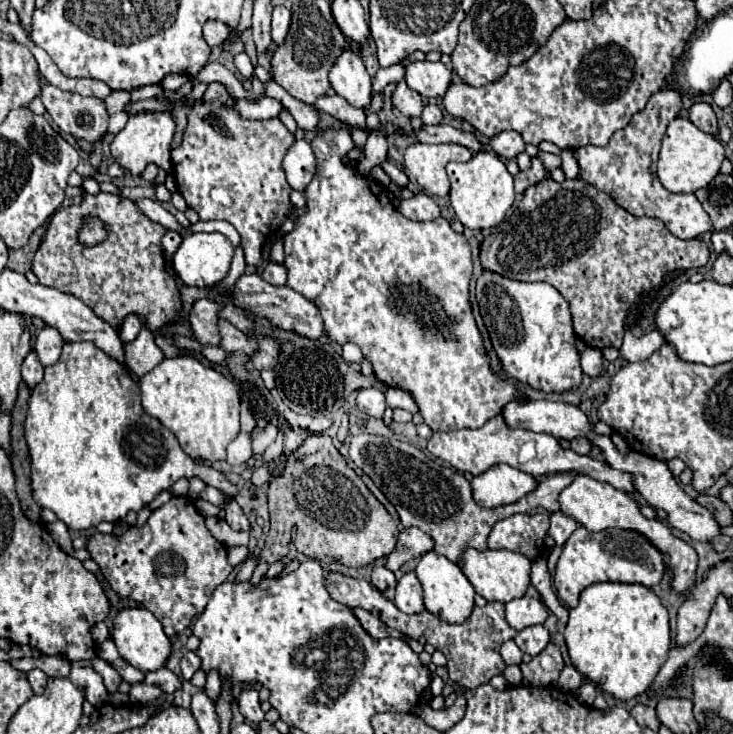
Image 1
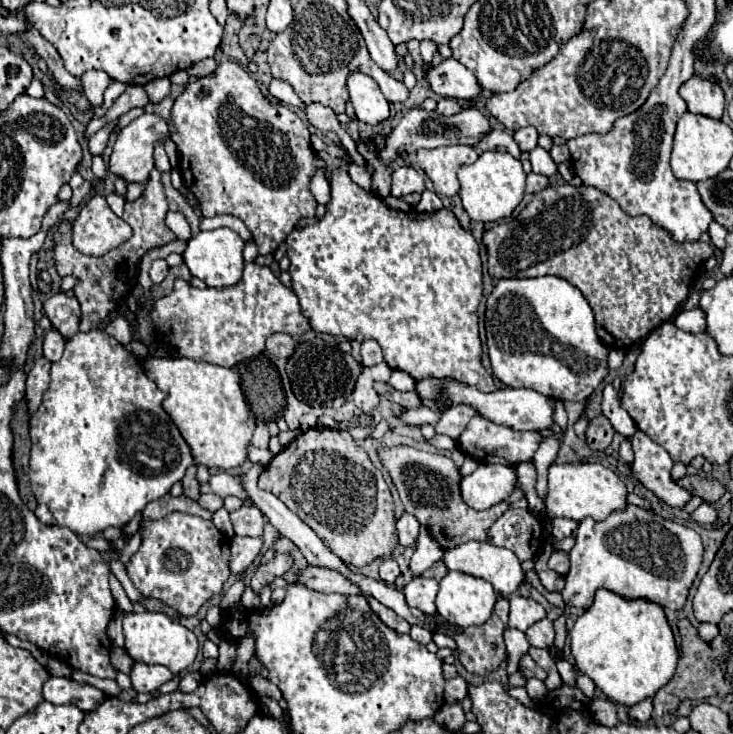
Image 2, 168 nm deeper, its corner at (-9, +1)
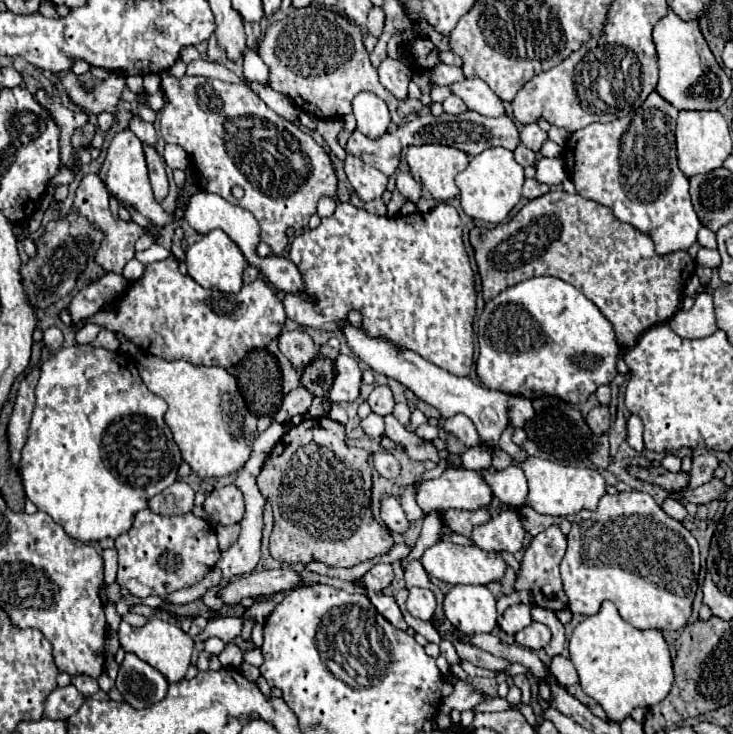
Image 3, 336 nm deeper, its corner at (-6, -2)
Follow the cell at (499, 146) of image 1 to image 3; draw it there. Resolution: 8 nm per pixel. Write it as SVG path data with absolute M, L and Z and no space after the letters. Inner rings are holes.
M530 123L530 125L522 127L522 131L520 131L520 139L522 139L522 143L524 143L526 147L530 147L532 151L538 153L540 147L542 147L542 143L548 139L548 133L542 131L536 123Z

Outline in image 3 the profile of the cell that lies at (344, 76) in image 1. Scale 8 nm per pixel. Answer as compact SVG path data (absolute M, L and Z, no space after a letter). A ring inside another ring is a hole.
M360 93L356 95L352 107L360 133L370 139L380 139L382 135L386 135L390 127L390 111L380 97L372 93Z

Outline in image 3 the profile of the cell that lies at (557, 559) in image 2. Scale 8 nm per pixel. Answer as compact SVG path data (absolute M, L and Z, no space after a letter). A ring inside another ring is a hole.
M558 525L548 527L546 531L532 537L530 545L524 549L524 559L520 561L520 569L516 573L516 591L528 591L532 595L532 603L550 611L560 611L568 605L568 599L562 589L562 579L558 565L566 553L566 535L560 531Z

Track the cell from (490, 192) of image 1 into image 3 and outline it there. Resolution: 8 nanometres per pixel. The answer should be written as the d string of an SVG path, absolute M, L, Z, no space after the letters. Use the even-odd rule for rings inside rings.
M492 147L476 155L470 165L456 175L456 185L460 189L460 205L466 215L476 221L502 223L522 197L524 167L516 163L512 151L504 147Z

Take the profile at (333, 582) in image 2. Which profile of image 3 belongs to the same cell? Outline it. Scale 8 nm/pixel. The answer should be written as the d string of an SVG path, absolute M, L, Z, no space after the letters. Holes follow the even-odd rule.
M268 569L260 573L252 571L248 575L230 579L216 595L224 601L224 605L236 605L244 597L258 597L258 595L294 589L298 579L302 577L292 569Z

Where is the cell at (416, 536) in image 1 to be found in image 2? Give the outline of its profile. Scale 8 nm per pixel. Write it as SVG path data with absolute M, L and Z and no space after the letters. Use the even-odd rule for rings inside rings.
M405 512L397 520L397 532L399 532L399 544L403 548L413 548L417 544L417 536L419 536L419 522L415 520L415 516Z

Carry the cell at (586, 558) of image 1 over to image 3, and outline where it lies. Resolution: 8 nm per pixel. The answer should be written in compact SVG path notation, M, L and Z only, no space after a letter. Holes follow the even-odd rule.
M620 491L616 495L604 495L594 511L590 509L578 511L568 533L566 555L560 563L560 575L564 583L564 593L568 597L568 609L574 615L594 615L598 613L604 601L614 601L620 617L640 631L646 629L680 631L688 623L692 615L692 601L698 589L698 571L700 571L700 551L694 535L680 521L666 515L660 509L660 505L648 493L642 491Z

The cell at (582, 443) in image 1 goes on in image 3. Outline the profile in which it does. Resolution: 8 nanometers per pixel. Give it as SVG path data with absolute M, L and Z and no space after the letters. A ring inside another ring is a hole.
M598 405L588 413L586 419L588 419L588 425L592 427L592 431L596 431L596 435L600 437L610 427L610 409L606 405Z

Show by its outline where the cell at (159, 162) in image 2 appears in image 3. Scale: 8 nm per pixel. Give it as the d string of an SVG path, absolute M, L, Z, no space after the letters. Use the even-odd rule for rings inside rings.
M132 115L132 119L130 119L130 131L134 131L140 141L156 145L156 131L154 131L152 123L146 123L144 119L140 119L140 115Z

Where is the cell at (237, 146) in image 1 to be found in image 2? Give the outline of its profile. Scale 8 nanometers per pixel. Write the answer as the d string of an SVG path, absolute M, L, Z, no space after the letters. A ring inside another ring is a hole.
M229 60L229 62L219 64L217 72L211 74L211 76L207 76L207 78L199 78L199 80L189 82L187 88L185 88L185 92L175 100L173 110L171 110L171 118L173 118L173 124L177 126L177 134L173 136L173 142L177 144L177 150L179 150L179 170L181 170L181 176L183 176L183 180L185 180L187 190L199 200L199 206L201 206L201 210L203 210L203 216L209 216L209 218L211 218L211 216L217 216L217 214L231 214L231 216L241 218L241 220L245 222L245 226L249 228L249 232L253 234L253 240L255 240L255 244L257 244L257 248L259 248L259 254L263 254L263 256L275 252L275 250L279 248L279 244L285 242L287 234L297 226L297 222L299 222L301 218L311 218L311 216L315 216L315 206L317 206L317 202L315 202L315 198L313 198L311 192L309 192L309 178L311 178L311 172L315 172L315 168L323 166L323 160L321 160L321 158L313 152L313 148L311 148L307 124L305 124L295 112L291 112L289 108L285 108L283 104L273 106L273 104L263 96L263 92L259 90L255 76L253 76L251 72L243 70L235 60Z

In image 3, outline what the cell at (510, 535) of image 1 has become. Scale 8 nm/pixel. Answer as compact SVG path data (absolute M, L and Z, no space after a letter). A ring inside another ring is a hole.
M502 511L484 525L472 531L472 541L484 551L510 551L522 549L524 527L516 511Z

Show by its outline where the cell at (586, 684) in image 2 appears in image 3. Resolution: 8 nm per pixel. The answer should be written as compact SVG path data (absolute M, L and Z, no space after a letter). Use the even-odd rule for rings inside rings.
M562 655L552 657L550 671L552 671L552 675L556 675L556 679L560 679L560 683L564 683L564 687L570 687L570 685L578 683L576 669L574 669L574 665L570 663L568 657L562 657Z

